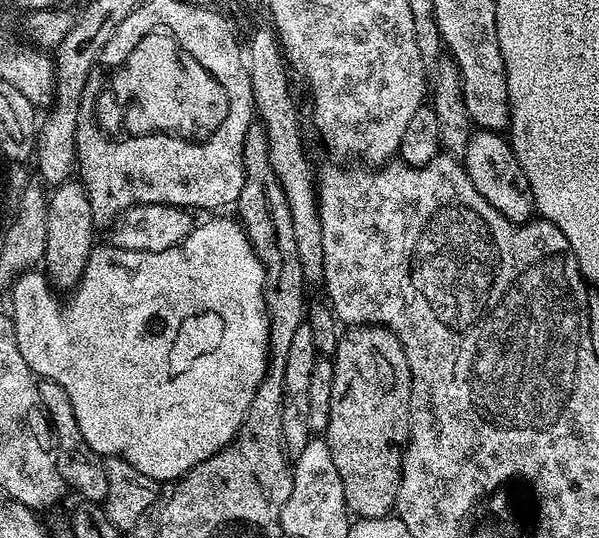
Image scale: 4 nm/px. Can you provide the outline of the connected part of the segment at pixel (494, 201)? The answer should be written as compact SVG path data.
M473 130L469 134L462 162L474 189L478 189L478 193L482 193L482 197L486 197L486 201L490 201L490 205L494 205L511 223L526 223L533 218L536 199L528 187L520 158L501 132Z

